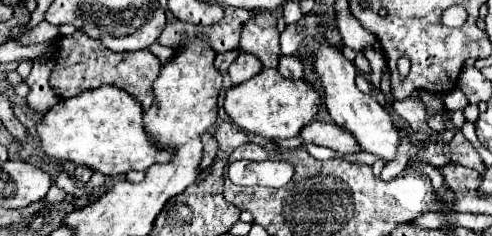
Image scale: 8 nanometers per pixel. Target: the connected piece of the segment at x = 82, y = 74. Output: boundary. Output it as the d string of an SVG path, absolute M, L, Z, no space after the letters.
M75 32L73 36L59 38L61 58L57 66L51 72L51 88L59 98L71 98L87 88L99 88L105 84L123 88L125 92L131 92L131 96L141 104L143 112L153 102L153 80L157 78L157 72L161 70L161 62L147 50L137 52L109 52L99 40L87 38L83 32Z

